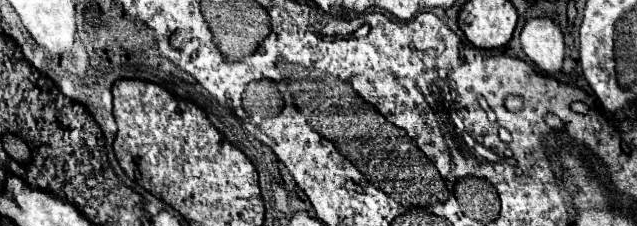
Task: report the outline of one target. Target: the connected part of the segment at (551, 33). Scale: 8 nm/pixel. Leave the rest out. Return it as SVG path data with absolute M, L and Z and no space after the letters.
M548 17L530 19L520 33L520 41L524 53L540 71L552 75L562 69L564 35L552 19Z

